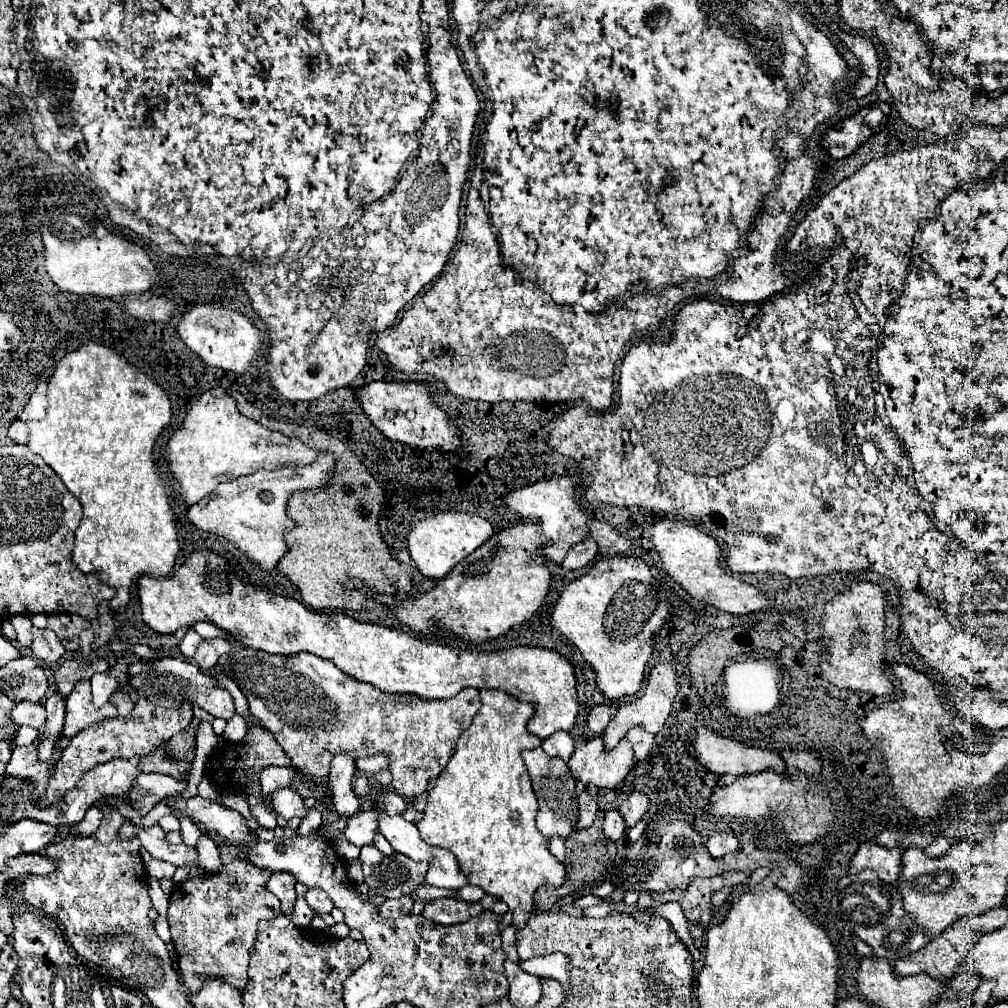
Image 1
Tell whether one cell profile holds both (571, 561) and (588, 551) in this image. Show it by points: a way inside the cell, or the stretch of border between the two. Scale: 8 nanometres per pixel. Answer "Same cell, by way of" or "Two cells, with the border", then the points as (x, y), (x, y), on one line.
Same cell, by way of (580, 559)

